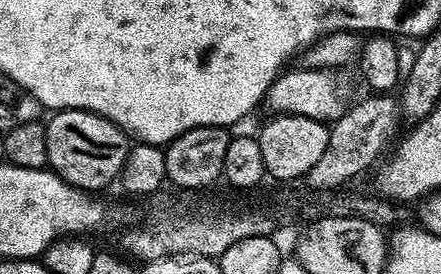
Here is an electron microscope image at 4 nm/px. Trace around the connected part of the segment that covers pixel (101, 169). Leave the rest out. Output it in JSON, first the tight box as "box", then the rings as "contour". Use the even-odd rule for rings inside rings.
{"box":[45,111,131,193],"contour":[[[59,111],[52,116],[53,120],[48,120],[45,123],[45,132],[47,133],[47,157],[49,158],[49,167],[52,168],[56,174],[60,175],[62,179],[68,181],[68,183],[73,187],[80,187],[81,190],[90,193],[100,192],[100,187],[105,187],[109,182],[116,180],[121,174],[123,169],[123,161],[127,161],[127,153],[131,146],[130,136],[126,135],[121,128],[116,127],[110,119],[105,119],[101,115],[97,114],[95,111]]]}

